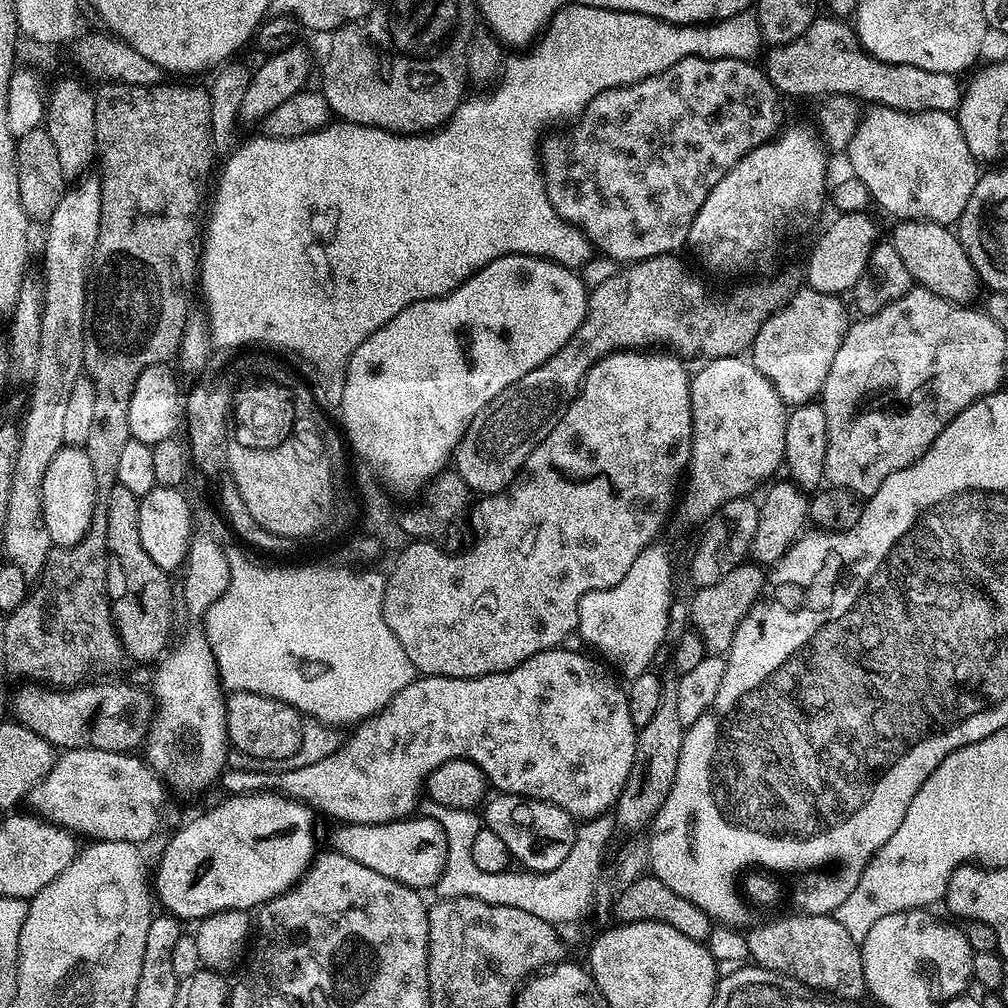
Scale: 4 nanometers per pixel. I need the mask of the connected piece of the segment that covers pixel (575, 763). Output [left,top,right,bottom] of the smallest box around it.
[219,646,637,824]

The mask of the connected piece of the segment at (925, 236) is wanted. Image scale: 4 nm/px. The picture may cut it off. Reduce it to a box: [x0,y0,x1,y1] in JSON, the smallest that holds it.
[890,220,978,302]

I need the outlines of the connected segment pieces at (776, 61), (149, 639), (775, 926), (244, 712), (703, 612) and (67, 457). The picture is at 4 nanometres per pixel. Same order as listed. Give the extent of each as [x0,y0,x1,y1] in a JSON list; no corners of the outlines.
[[762,14,962,113],[106,483,172,661],[746,913,863,990],[224,692,306,762],[691,562,766,654],[41,447,96,548]]

